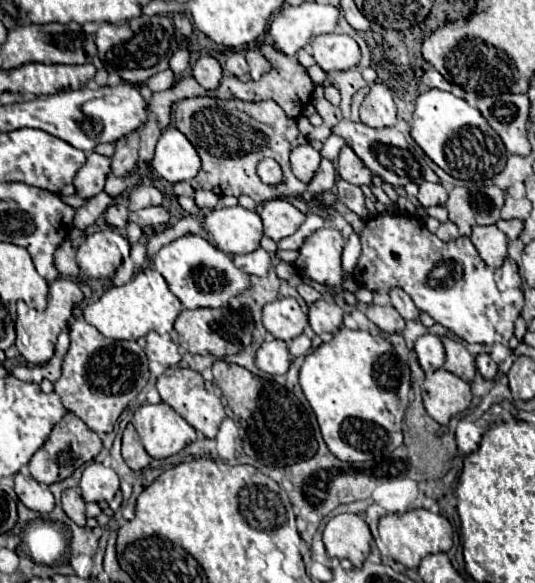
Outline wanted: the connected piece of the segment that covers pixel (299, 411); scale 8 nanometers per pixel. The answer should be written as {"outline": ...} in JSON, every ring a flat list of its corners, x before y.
{"outline":[[302,356,294,358,286,374,270,378,254,376,246,368,238,364,228,364,224,360,216,360,212,366,216,386,222,390,222,396,228,400,232,412,242,422,246,422,248,440,252,448,264,458,266,466,282,468,286,466,286,462,298,462,298,458,314,458,318,442,324,442,316,414,312,412,298,384,298,372,302,362]]}

